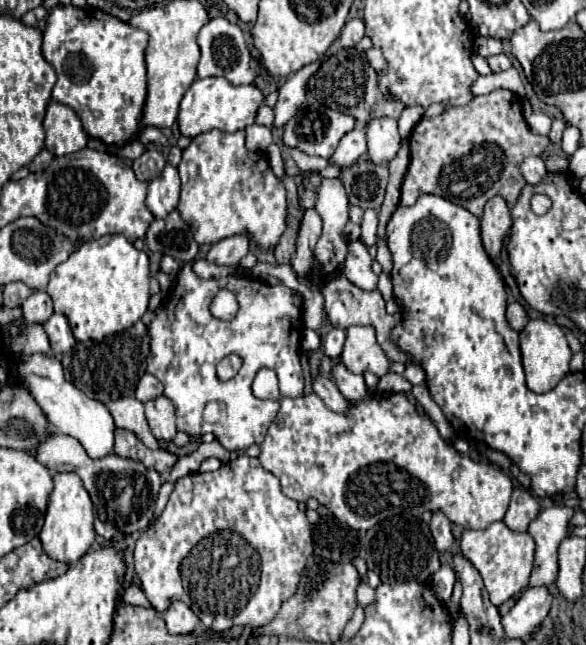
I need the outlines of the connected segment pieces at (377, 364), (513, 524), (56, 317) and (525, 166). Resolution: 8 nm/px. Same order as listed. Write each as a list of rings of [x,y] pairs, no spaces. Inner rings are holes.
[[[350,326],[346,330],[340,362],[344,362],[348,370],[356,370],[356,374],[370,370],[378,376],[386,376],[390,372],[390,360],[376,342],[372,326]]]
[[[518,486],[512,492],[512,502],[506,510],[504,522],[514,532],[526,532],[528,524],[538,516],[538,512],[540,512],[540,506],[538,506],[536,498],[532,496],[532,492]]]
[[[54,312],[54,314],[44,322],[44,330],[46,330],[48,338],[50,338],[52,350],[58,352],[58,354],[68,352],[68,350],[76,344],[74,336],[72,336],[72,330],[70,330],[70,326],[68,326],[68,318],[66,318],[64,314]]]
[[[526,158],[526,160],[522,162],[520,170],[522,170],[522,176],[526,178],[526,182],[532,184],[532,186],[540,184],[540,182],[548,176],[542,158]]]

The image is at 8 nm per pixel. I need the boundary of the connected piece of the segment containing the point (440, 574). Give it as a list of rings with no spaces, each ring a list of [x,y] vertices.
[[[442,565],[441,568],[432,576],[434,582],[434,596],[440,602],[448,602],[452,596],[452,588],[456,582],[456,574],[448,565]]]

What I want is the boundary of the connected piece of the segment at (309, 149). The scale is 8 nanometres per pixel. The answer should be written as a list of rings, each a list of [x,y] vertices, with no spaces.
[[[304,104],[284,126],[284,144],[300,148],[308,156],[330,158],[354,124],[352,116],[330,110],[324,104]]]

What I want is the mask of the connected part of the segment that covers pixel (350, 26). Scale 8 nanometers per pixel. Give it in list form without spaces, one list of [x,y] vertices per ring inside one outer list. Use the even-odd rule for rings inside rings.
[[[356,16],[356,18],[350,18],[346,22],[346,26],[342,28],[338,44],[344,46],[344,48],[352,48],[352,46],[356,46],[360,42],[362,36],[364,36],[364,22],[362,22],[362,18]]]

